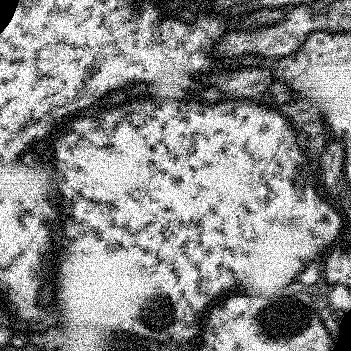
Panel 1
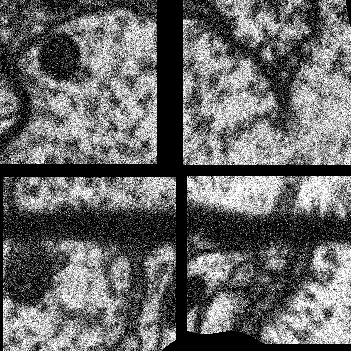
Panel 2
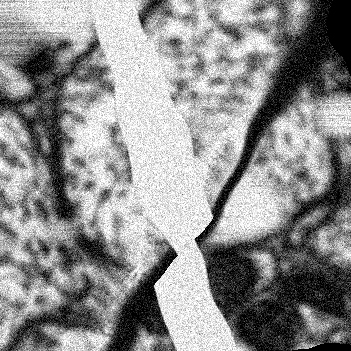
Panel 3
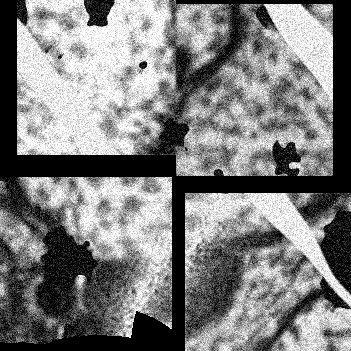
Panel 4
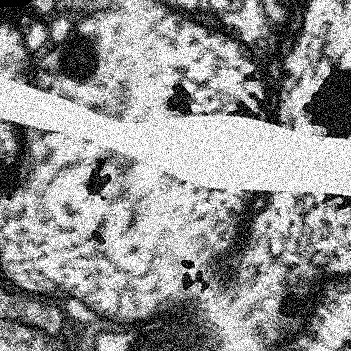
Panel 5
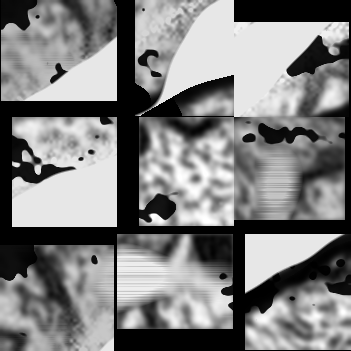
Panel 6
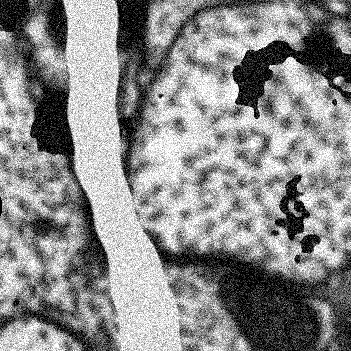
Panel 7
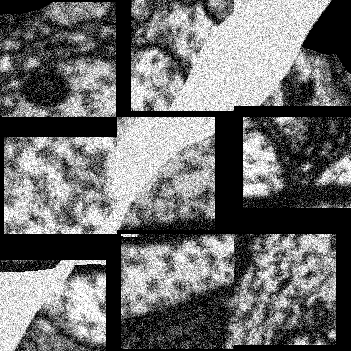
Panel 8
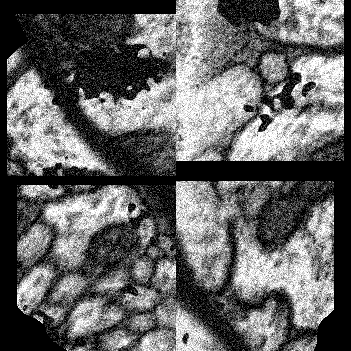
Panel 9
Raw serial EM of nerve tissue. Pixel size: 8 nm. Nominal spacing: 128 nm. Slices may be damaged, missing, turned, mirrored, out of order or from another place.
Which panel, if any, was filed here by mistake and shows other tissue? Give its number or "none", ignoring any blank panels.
9

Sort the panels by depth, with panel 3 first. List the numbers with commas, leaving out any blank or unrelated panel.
3, 7, 4, 8, 5, 6, 2, 1

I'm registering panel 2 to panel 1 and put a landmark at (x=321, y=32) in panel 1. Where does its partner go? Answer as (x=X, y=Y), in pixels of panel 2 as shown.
(x=195, y=274)

